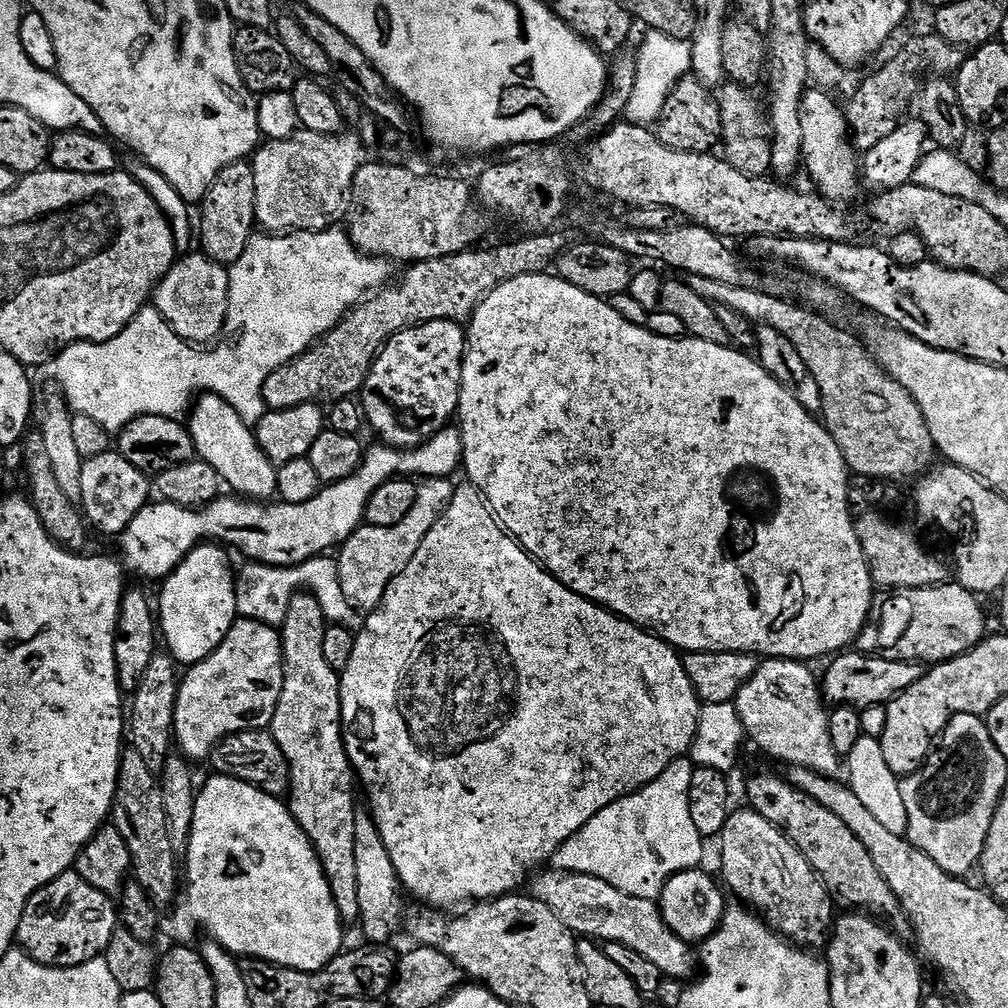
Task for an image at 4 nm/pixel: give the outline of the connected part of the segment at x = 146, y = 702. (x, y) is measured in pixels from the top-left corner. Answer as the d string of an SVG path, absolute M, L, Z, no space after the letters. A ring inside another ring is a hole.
M155 653L139 686L133 693L134 702L130 704L128 720L130 746L138 752L155 776L164 771L165 762L172 752L173 714L176 712L177 690L180 681L178 672L176 676L176 671L178 671L177 665L169 653Z

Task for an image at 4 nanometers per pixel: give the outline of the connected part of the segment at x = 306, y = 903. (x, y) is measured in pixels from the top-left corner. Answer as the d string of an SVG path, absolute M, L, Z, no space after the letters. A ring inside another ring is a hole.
M212 774L209 777L204 785L202 783L199 785L196 793L192 829L188 835L186 855L182 860L182 891L174 901L176 913L168 920L168 932L173 936L173 941L192 942L192 939L199 934L201 928L208 935L205 937L209 941L221 944L226 951L231 952L237 958L265 960L268 964L276 964L280 968L293 968L303 972L322 970L335 956L340 955L345 947L344 931L346 931L346 928L340 919L338 906L332 897L328 879L324 876L320 860L308 840L308 835L298 826L298 822L292 817L292 811L288 809L287 803L283 799L265 792L263 788L258 788L255 784L247 784L233 776Z

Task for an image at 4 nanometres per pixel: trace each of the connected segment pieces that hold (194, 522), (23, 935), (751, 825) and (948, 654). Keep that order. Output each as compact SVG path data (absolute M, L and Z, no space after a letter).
M456 426L443 428L438 434L431 436L426 443L419 444L417 448L394 448L383 442L377 445L377 448L369 447L365 451L364 458L356 467L353 476L339 480L336 484L321 487L317 496L301 504L257 502L247 498L237 498L232 494L221 495L214 502L207 504L205 508L179 508L177 504L149 502L119 537L118 543L124 547L124 560L128 563L130 571L137 572L138 575L145 576L148 580L157 580L157 582L171 576L172 571L196 549L196 545L205 542L215 542L229 549L237 548L242 555L248 556L244 558L249 561L272 564L276 568L291 568L298 564L305 564L316 556L331 553L365 523L364 511L370 502L370 494L374 494L378 486L397 478L442 480L451 477L453 475L451 472L461 467L464 458L460 429Z
M69 870L42 886L26 902L16 940L29 958L48 968L73 968L103 957L117 927L118 908L113 897Z
M744 806L741 812L733 811L725 822L724 829L720 832L718 843L720 843L720 868L724 871L723 883L728 883L727 891L745 900L759 919L767 924L773 932L784 937L789 944L805 950L823 949L830 939L830 933L834 927L834 905L828 891L820 877L810 866L810 862L799 850L788 840L779 829L767 821L762 814L753 811L752 808Z
M959 582L935 584L933 588L897 588L884 596L877 595L873 599L864 631L860 633L858 648L865 656L931 666L961 656L963 652L978 646L986 635L984 612L976 601L979 600L977 593L966 590Z

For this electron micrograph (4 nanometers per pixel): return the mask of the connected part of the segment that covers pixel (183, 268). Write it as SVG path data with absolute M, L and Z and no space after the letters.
M203 254L192 255L177 259L171 270L160 279L154 289L154 307L181 341L188 343L189 340L192 346L208 346L224 330L228 313L229 269Z

